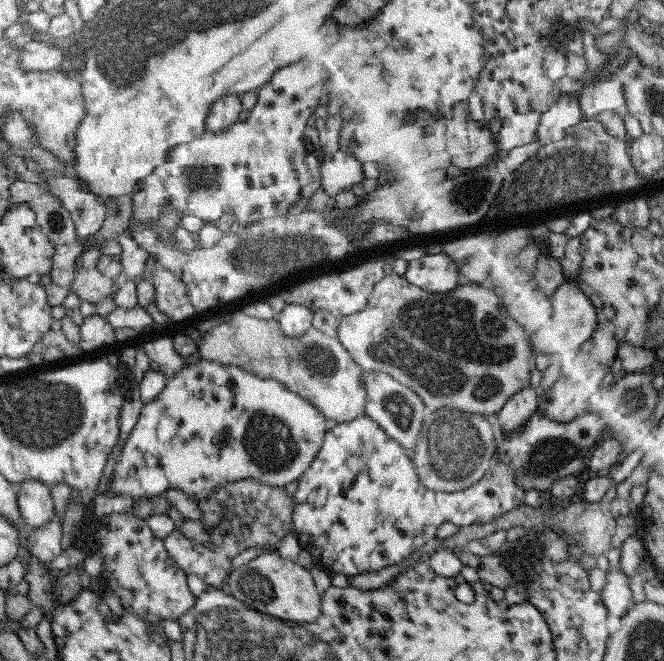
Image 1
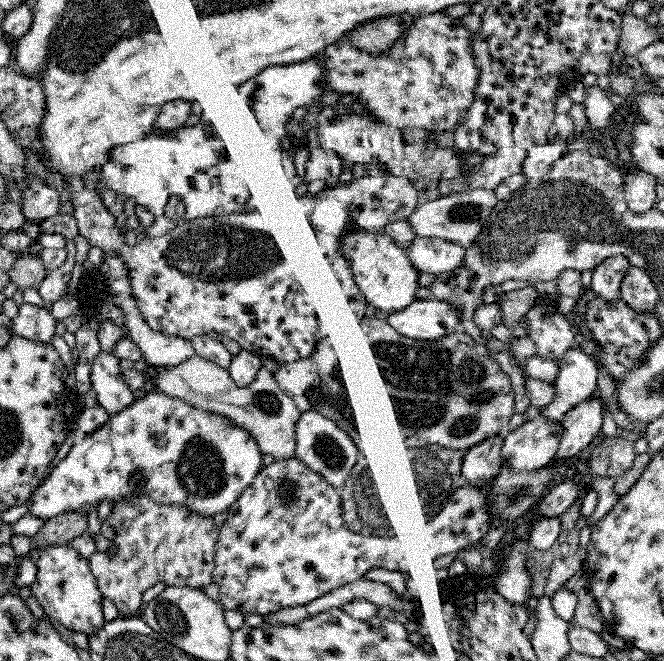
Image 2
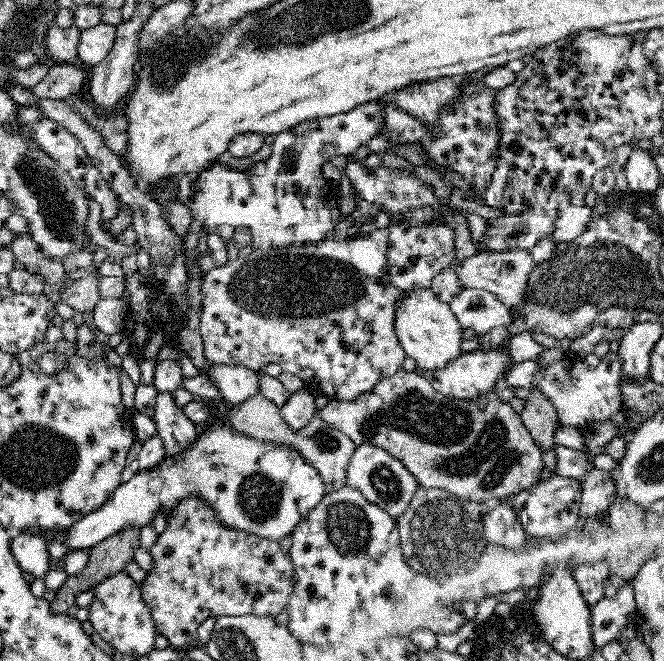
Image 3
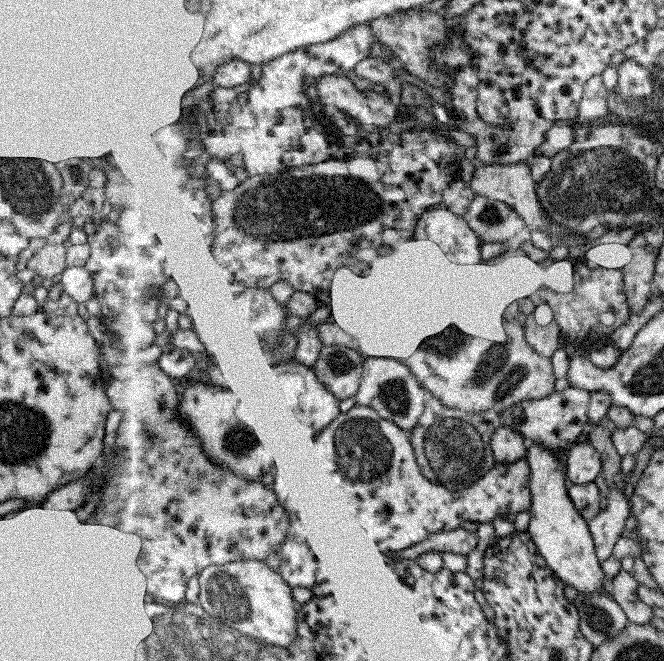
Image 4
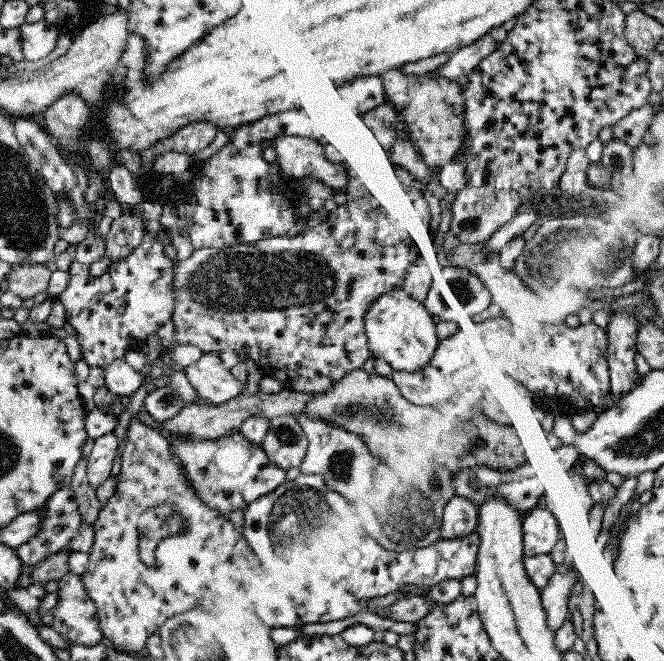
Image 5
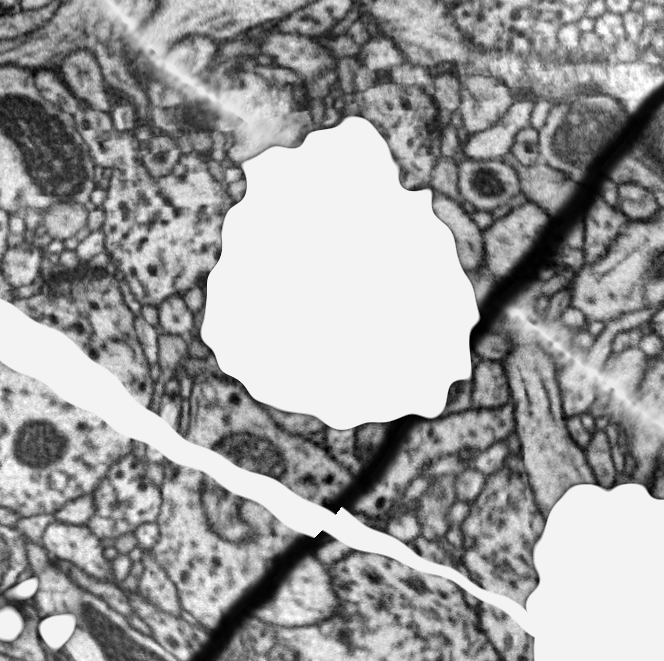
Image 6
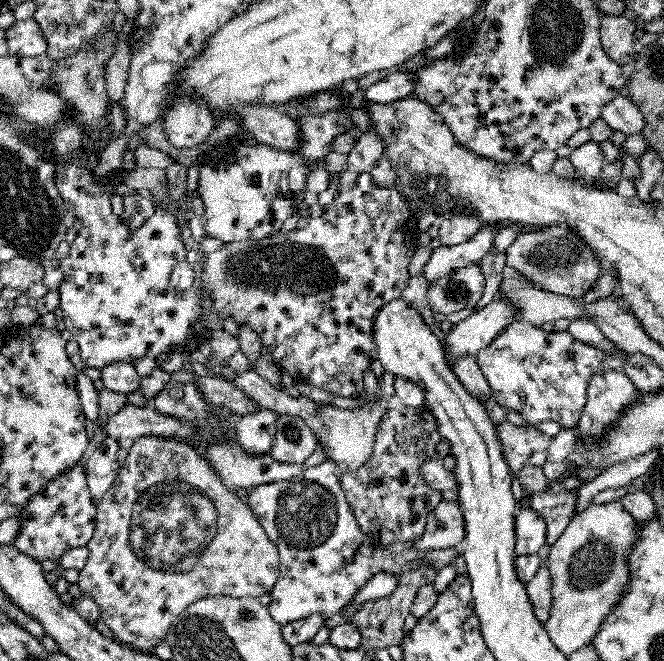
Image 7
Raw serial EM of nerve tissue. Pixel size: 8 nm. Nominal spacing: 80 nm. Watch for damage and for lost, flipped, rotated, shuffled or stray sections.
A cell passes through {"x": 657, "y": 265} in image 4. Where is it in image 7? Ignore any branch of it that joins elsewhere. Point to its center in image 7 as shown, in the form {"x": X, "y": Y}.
{"x": 645, "y": 375}

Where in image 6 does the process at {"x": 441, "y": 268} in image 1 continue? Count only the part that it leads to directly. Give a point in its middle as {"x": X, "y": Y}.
{"x": 512, "y": 239}

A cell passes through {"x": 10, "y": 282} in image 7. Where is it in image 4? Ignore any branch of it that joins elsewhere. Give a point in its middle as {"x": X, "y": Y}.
{"x": 48, "y": 261}

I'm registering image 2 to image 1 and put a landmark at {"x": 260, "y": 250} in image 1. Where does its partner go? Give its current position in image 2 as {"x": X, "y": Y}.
{"x": 201, "y": 248}

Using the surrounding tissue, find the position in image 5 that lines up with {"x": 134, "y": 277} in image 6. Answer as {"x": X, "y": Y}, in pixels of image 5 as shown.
{"x": 82, "y": 342}

